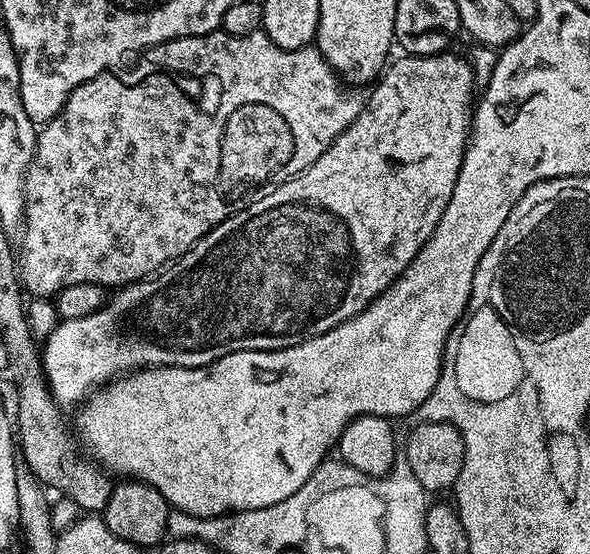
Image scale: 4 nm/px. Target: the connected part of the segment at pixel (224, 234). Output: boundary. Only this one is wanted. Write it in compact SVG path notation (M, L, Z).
M444 52L425 57L401 56L398 62L390 61L387 69L380 75L379 81L372 87L373 95L368 95L361 115L335 139L331 148L323 152L323 156L319 156L319 160L315 160L315 164L311 164L306 170L287 179L286 182L278 182L276 186L266 189L257 196L262 198L254 197L248 204L242 205L231 217L220 222L211 232L207 232L207 236L200 238L183 257L178 258L164 272L120 287L105 306L99 308L99 312L91 312L91 316L83 316L79 320L58 321L56 323L58 326L50 332L45 346L43 342L41 355L45 381L48 382L49 391L53 394L58 407L73 405L76 407L113 379L142 368L206 366L231 352L240 350L286 350L289 346L319 336L343 324L348 318L354 318L356 314L367 309L409 267L423 248L425 241L435 232L447 208L447 200L451 200L451 192L455 188L459 168L463 164L465 146L469 143L475 111L473 70L469 67L467 59L451 53Z

